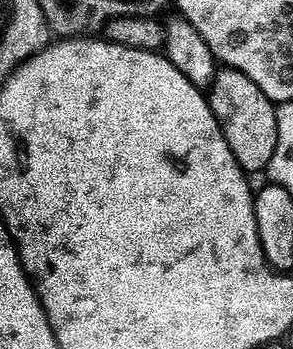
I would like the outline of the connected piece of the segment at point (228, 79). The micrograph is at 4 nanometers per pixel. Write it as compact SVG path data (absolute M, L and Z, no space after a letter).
M220 66L211 78L206 96L221 133L244 172L262 172L266 169L277 145L276 104L265 97L265 93L261 93L261 89L257 89L257 85L245 77L245 73L224 66Z

